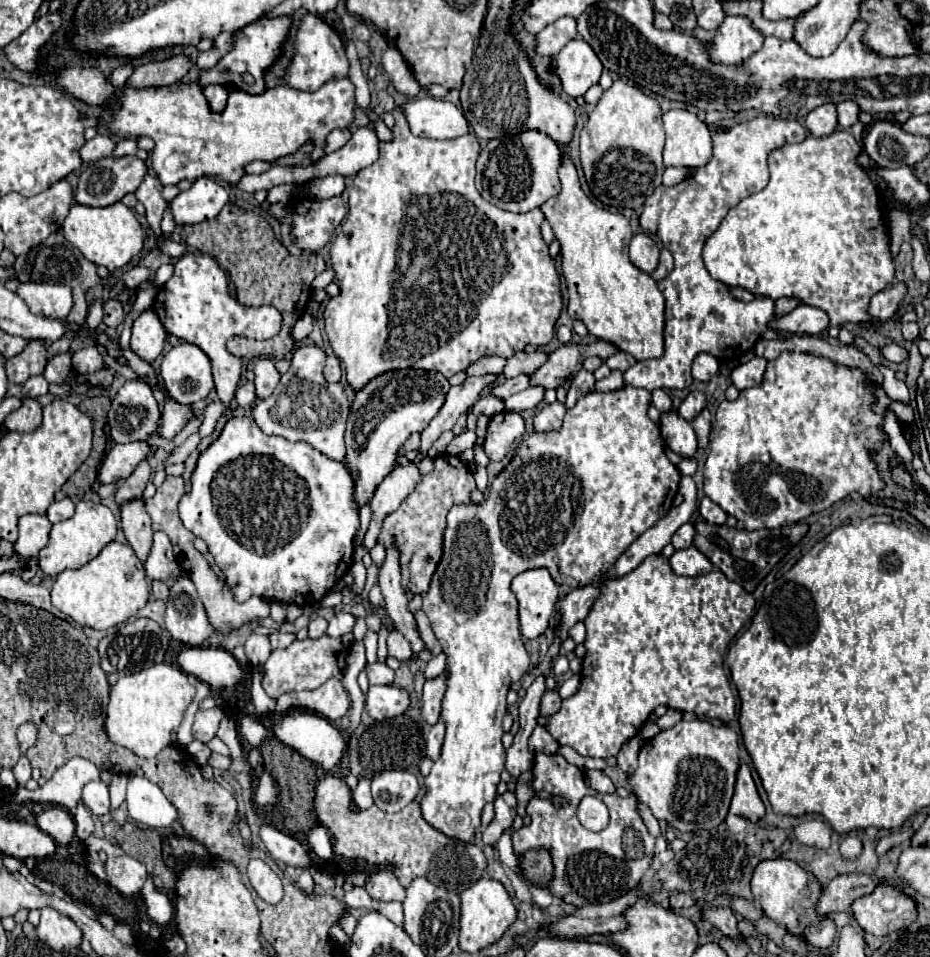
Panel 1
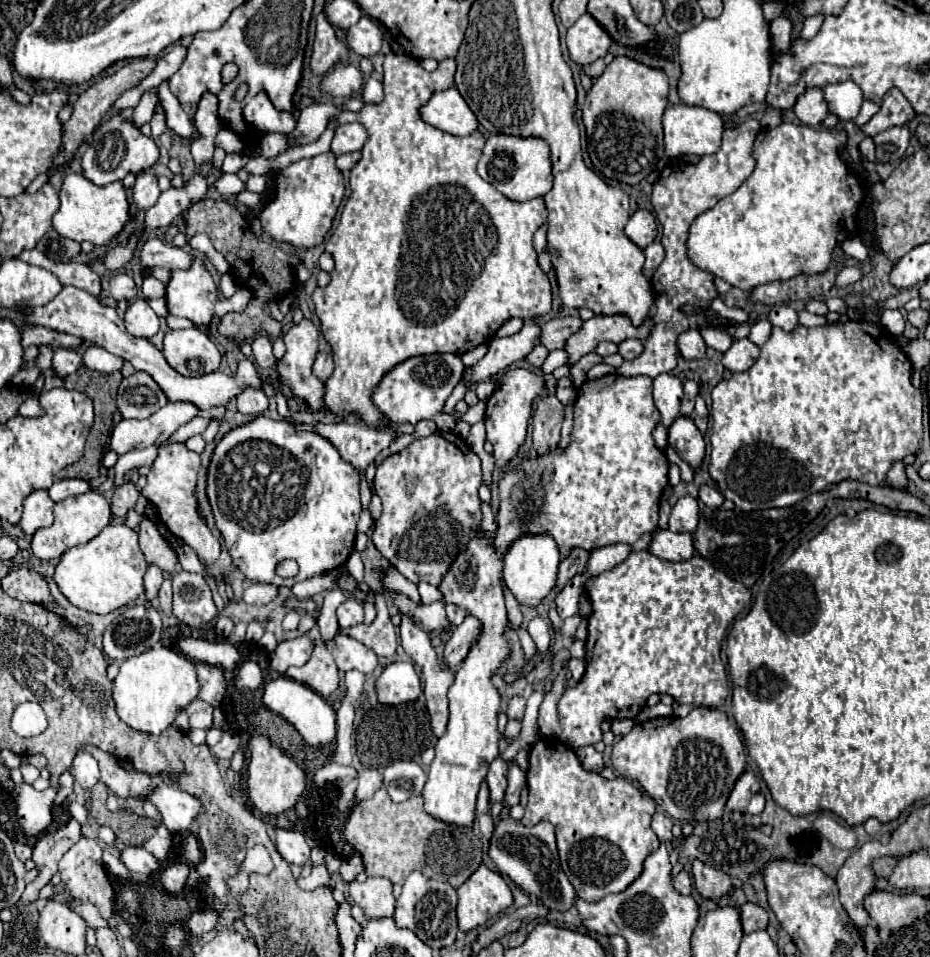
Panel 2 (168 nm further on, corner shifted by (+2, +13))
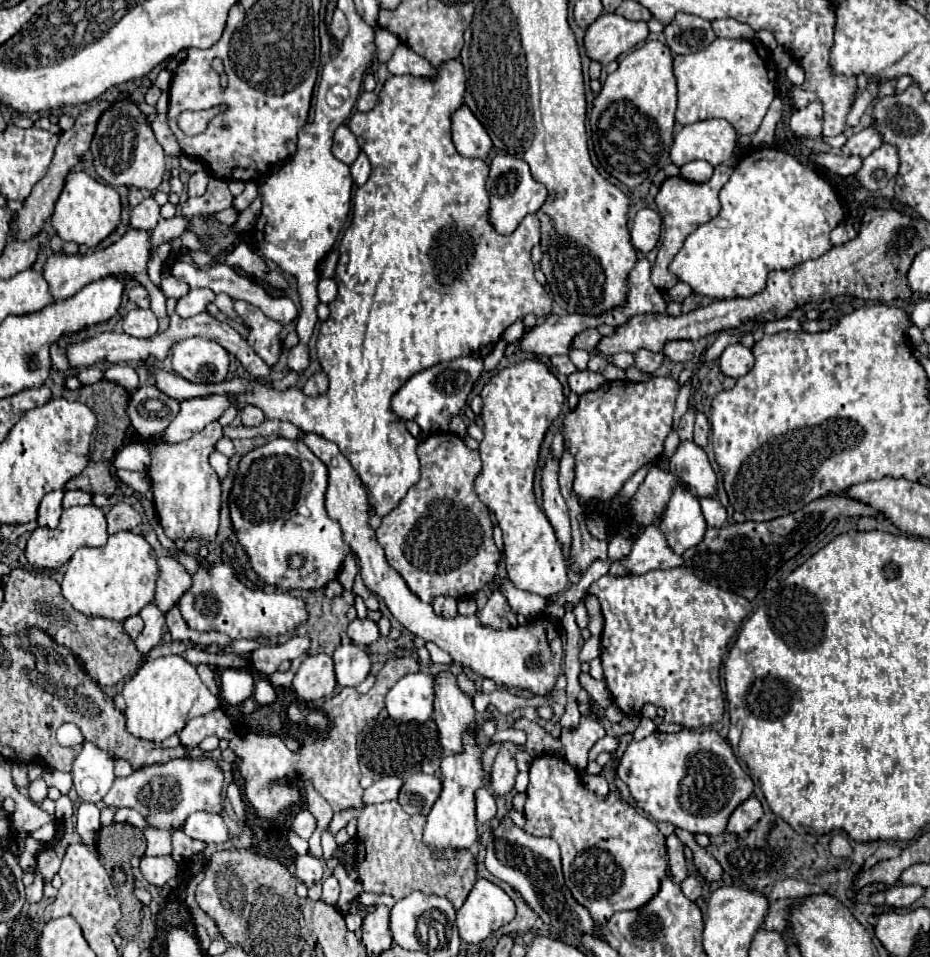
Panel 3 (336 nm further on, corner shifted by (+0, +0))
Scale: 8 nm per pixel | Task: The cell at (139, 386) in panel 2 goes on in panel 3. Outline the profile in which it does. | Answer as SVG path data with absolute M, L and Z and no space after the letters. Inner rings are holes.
M145 385L131 395L127 413L141 439L155 443L179 413L179 401L171 399L155 385Z

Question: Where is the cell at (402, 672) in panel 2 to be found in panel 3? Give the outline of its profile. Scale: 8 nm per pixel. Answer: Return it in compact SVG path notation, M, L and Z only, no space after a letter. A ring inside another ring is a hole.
M419 671L401 677L387 693L387 711L397 721L425 723L433 715L435 677Z

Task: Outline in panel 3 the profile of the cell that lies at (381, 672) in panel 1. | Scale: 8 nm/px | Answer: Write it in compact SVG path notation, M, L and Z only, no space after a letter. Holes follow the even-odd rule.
M349 643L333 653L335 677L339 687L357 687L371 671L371 661L365 649Z

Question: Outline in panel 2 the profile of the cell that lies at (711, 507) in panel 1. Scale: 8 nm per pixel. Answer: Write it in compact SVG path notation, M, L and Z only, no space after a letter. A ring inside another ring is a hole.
M707 484L699 488L699 500L701 500L705 506L709 506L709 508L719 508L719 506L723 504L721 492L715 490L713 486L707 486Z

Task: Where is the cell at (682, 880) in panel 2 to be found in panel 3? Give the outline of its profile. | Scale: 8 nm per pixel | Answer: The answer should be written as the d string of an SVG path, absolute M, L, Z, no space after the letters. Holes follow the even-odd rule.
M689 875L687 881L683 881L681 889L683 889L683 893L685 893L687 897L691 897L691 901L695 901L695 899L701 895L701 881L699 881L697 877Z

